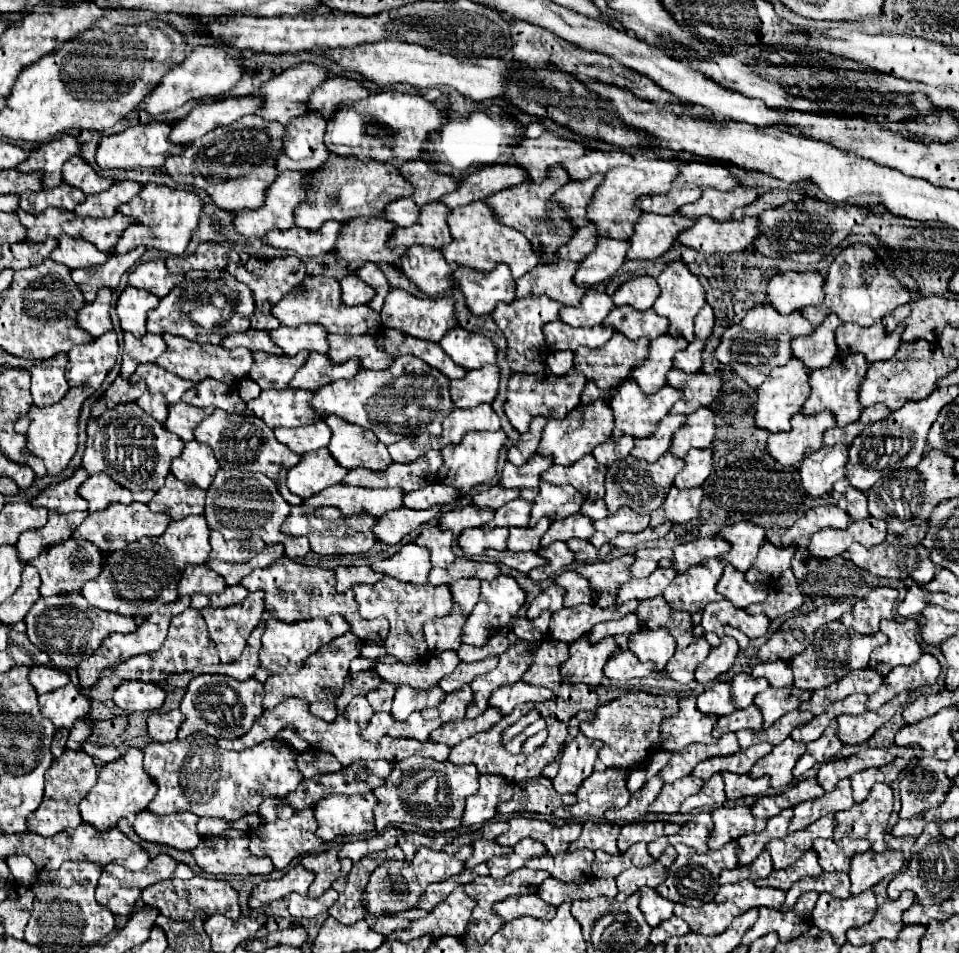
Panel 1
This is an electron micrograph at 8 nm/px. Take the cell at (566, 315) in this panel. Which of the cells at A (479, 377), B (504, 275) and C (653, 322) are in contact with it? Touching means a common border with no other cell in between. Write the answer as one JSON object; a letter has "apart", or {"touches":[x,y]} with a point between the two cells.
{"A":"apart","B":"apart","C":{"touches":[608,314]}}

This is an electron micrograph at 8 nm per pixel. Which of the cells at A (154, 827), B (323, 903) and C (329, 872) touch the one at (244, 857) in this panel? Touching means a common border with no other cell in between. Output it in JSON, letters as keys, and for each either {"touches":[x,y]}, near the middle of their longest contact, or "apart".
{"A":{"touches":[197,844]},"B":"apart","C":"apart"}

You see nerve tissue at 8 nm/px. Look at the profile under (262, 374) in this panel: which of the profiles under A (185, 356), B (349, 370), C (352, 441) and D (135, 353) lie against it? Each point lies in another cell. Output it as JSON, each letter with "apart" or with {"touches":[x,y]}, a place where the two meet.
{"A":{"touches":[252,365]},"B":{"touches":[298,370]},"C":"apart","D":"apart"}

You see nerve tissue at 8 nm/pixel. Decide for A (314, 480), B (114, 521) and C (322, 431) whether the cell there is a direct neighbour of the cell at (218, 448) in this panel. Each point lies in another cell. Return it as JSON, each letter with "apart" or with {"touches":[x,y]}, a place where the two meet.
{"A":{"touches":[296,463]},"B":"apart","C":{"touches":[285,444]}}

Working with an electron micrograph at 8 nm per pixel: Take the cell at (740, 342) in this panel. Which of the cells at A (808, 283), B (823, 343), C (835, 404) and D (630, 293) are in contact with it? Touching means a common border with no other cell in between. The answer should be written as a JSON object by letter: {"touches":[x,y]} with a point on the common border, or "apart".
{"A":{"touches":[781,312]},"B":{"touches":[799,336]},"C":"apart","D":"apart"}

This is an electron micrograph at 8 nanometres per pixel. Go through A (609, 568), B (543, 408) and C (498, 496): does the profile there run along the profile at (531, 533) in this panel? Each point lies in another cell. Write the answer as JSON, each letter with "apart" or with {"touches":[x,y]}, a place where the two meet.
{"A":"apart","B":"apart","C":"apart"}

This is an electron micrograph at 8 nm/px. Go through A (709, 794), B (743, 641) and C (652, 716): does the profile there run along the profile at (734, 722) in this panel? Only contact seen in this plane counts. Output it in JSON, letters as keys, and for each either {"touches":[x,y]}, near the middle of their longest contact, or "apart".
{"A":"apart","B":"apart","C":"apart"}

